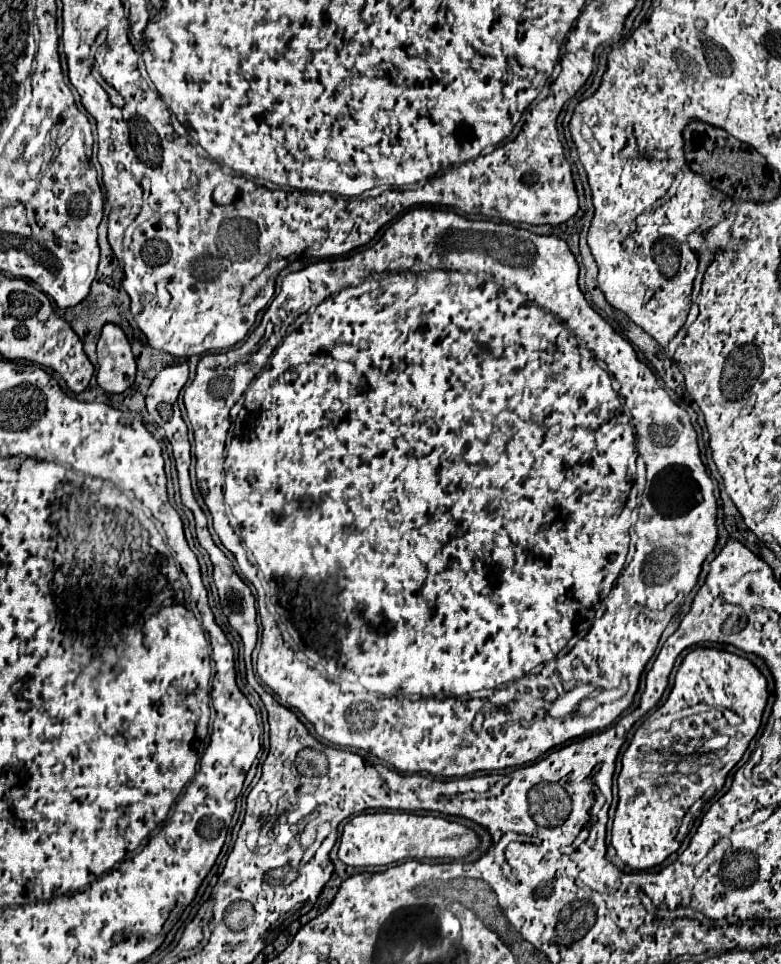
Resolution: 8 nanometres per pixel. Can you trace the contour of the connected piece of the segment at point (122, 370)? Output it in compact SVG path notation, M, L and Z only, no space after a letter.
M105 323L97 343L97 385L107 393L123 393L135 381L135 357L125 331L115 323Z

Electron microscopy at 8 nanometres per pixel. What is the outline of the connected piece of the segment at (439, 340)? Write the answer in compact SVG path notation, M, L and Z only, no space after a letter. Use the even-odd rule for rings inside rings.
M419 207L419 209L411 209L411 211L407 211L407 213L405 213L405 215L403 215L403 217L399 217L399 219L397 219L397 221L395 221L395 223L391 223L391 225L389 225L389 227L387 227L387 229L385 229L385 233L383 233L383 235L381 235L381 239L379 239L379 241L377 241L377 243L375 243L375 245L371 245L371 247L367 247L367 249L363 249L363 251L357 251L357 253L355 253L355 255L349 255L349 257L345 257L345 259L335 259L335 261L317 261L317 263L313 263L313 265L309 265L309 267L305 267L305 269L301 269L301 271L297 271L297 273L291 273L291 275L287 275L287 277L285 277L285 279L283 279L283 283L281 283L281 291L279 291L279 295L277 295L277 297L275 297L275 299L273 299L273 301L271 301L271 305L269 305L269 307L267 307L267 311L265 311L265 315L263 315L263 319L261 319L261 323L259 323L259 329L257 329L257 331L253 331L253 333L251 333L251 335L249 335L249 339L247 339L247 341L245 341L245 345L243 345L243 347L235 347L235 349L229 349L229 351L225 351L225 353L213 353L213 355L203 355L203 359L201 359L201 361L199 361L199 365L197 365L197 375L195 375L195 379L193 379L193 383L191 383L191 385L189 385L189 387L187 387L187 389L185 389L185 395L183 395L183 399L185 399L185 403L187 403L187 405L185 405L185 409L187 409L187 407L189 407L189 409L187 409L187 415L189 415L189 421L191 421L191 427L193 427L193 435L195 435L195 457L197 457L197 465L195 465L195 471L197 471L197 481L199 481L199 483L207 483L207 491L205 491L205 493L203 493L203 497L205 497L205 505L207 505L207 507L209 507L209 511L211 511L211 515L213 515L213 527L215 527L215 531L217 531L217 535L219 535L219 539L221 539L221 543L223 543L223 545L225 545L225 547L227 547L227 549L229 549L229 551L231 551L231 553L233 553L233 555L235 555L235 559L237 559L237 563L239 563L239 569L241 569L241 573L243 573L243 575L245 575L245 577L247 577L247 579L249 579L249 581L251 581L251 583L253 583L253 585L255 585L255 587L257 587L257 593L259 593L259 597L257 597L257 603L259 603L259 615L261 615L261 621L263 621L263 639L261 639L261 651L259 651L259 657L257 657L257 675L259 675L259 679L261 679L261 681L263 681L263 683L265 683L265 685L267 685L267 687L269 687L269 689L271 689L271 690L269 690L269 691L270 691L270 692L271 692L271 693L272 693L272 692L273 692L273 695L274 695L274 693L275 693L275 695L277 695L277 697L279 697L279 699L281 699L281 701L285 701L285 703L287 703L287 705L291 705L291 707L295 707L295 709L299 709L299 711L301 711L301 713L303 713L303 715L305 715L305 717L307 717L307 719L309 719L309 721L311 721L311 723L313 723L313 727L315 727L315 733L317 733L317 735L319 735L319 737L323 737L323 739L325 739L325 741L329 741L329 743L333 743L333 745L341 745L341 747L359 747L359 749L365 749L365 751L369 751L369 753L373 753L373 755L375 755L375 757L379 757L379 759L383 759L383 761L387 761L387 763L391 763L391 765L393 765L393 767L395 767L395 769L399 769L399 771L401 771L401 773L431 773L431 775L437 775L437 777L445 777L445 779L449 779L449 777L465 777L465 775L471 775L471 773L477 773L477 771L497 771L497 769L505 769L505 767L519 767L519 765L527 765L527 763L533 763L533 761L537 761L537 759L539 759L539 757L541 757L541 755L545 755L545 753L547 753L547 751L549 751L549 749L553 749L553 747L557 747L557 745L563 745L563 743L565 743L565 741L569 741L569 739L577 739L577 737L583 737L583 735L591 735L591 733L595 733L595 731L603 731L603 729L605 729L605 727L609 727L609 725L611 725L611 723L613 723L613 721L615 721L615 719L617 719L617 717L619 717L619 715L621 715L621 713L623 713L623 711L625 711L625 709L627 709L627 707L629 707L629 705L631 705L631 701L633 701L633 695L635 695L635 691L637 691L637 687L639 687L639 679L641 679L641 673L643 673L643 669L645 669L645 665L647 665L647 661L649 661L649 659L651 659L651 657L653 657L653 653L655 653L655 649L657 649L657 643L659 643L659 637L661 637L661 633L663 633L663 629L665 629L665 625L667 625L667 623L669 623L669 621L671 621L671 617L673 617L673 615L675 615L675 613L677 613L677 611L679 611L679 607L681 607L681 605L683 605L683 601L685 601L685 597L687 597L687 595L689 595L689 593L691 593L691 589L693 589L693 587L695 587L695 583L697 583L697 577L699 577L699 573L701 573L701 565L703 565L703 561L705 561L705 559L707 559L707 555L709 555L709 553L711 553L711 551L713 551L713 549L715 549L715 543L717 543L717 525L715 525L715 519L717 519L717 501L715 501L715 495L713 495L713 483L711 483L711 477L709 477L709 475L707 475L707 469L705 469L705 465L704 465L704 464L703 464L703 461L701 461L701 455L699 455L699 443L697 443L697 433L695 433L695 429L693 429L693 425L691 425L691 419L689 419L689 413L687 413L687 411L685 411L685 409L681 409L681 407L679 407L679 405L677 405L677 403L675 403L675 401L673 401L673 399L671 399L671 397L669 397L669 393L667 393L667 391L665 391L665 389L663 389L663 387L661 387L661 383L659 383L659 381L657 381L657 379L655 379L655 375L653 375L653 373L651 373L651 369L649 369L649 367L647 367L647 365L645 365L645 363L641 363L641 361L639 361L639 359L637 359L637 353L635 353L635 349L633 349L633 345L631 345L631 343L629 343L629 341L627 341L627 339L623 339L623 337L621 337L621 335L619 335L619 333L617 333L617 331L615 331L615 329L613 329L613 327L611 327L611 325L609 325L609 323L607 323L607 321L605 321L605 319L603 319L603 317L599 317L599 315L597 315L597 313L595 313L595 311L593 311L593 309L591 309L591 307L589 307L589 309L587 309L587 311L585 311L585 303L587 303L587 301L585 301L585 295L583 295L583 293L581 293L581 289L579 289L579 283L577 283L577 277L579 277L579 267L577 267L577 261L575 261L575 257L573 257L573 253L571 253L571 251L569 251L569 247L567 247L567 243L565 243L565 241L563 241L563 239L559 239L559 237L553 237L553 235L535 235L535 233L531 233L531 231L527 231L527 229L519 229L519 227L513 227L513 225L507 225L507 223L493 223L493 221L471 221L471 219L465 219L465 217L461 217L461 215L457 215L457 213L453 213L453 211L439 211L439 209L427 209L427 207ZM417 263L427 263L427 265L431 265L431 267L433 267L433 269L421 269L421 273L399 273L399 271L407 271L407 269L411 269L411 267L413 267L413 265L417 265ZM353 277L361 277L361 281L363 281L363 283L361 283L361 285L357 285L357 289L347 289L347 287L355 287L355 285L353 285ZM307 311L309 311L309 315L307 315L307 319L305 319L305 321L303 321L303 323L301 323L301 325L299 325L299 327L297 327L297 329L295 329L295 331L291 331L291 333L289 333L289 335L285 335L285 329L287 329L287 327L289 327L289 325L291 325L291 323L293 323L293 321L295 321L295 319L297 319L297 317L299 317L299 315L301 315L301 313L307 313ZM561 323L565 323L565 325L567 325L567 327L569 327L569 329L571 329L571 331L573 331L573 333L575 333L575 335L577 335L577 337L579 337L579 339L581 339L581 341L577 341L577 337L569 337L569 333L565 333L565 325L561 325ZM333 357L335 357L335 359L349 359L349 361L345 361L345 365L337 365L337 361L333 361ZM597 359L601 359L601 361L605 361L605 363L607 363L607 371L609 371L609 373L607 373L607 371L605 371L605 367L603 367L603 365L599 365L599 361L597 361ZM609 375L611 375L611 377L613 377L613 379L615 379L615 381L617 381L617 385L621 385L621 389L619 389L619 393L621 393L621 395L623 395L623 399L625 399L625 405L627 405L627 407L629 407L629 411L631 411L631 415L633 415L633 421L635 421L635 429L637 429L637 449L635 449L635 435L633 435L633 429L631 429L631 425L629 425L629 419L627 419L627 417L625 417L625 413L623 413L623 405L621 405L621 399L619 399L619 393L617 393L617 391L615 391L615 389L613 389L613 383L611 383L611 377L609 377ZM233 405L244 405L244 408L245 408L245 411L247 411L247 429L245 429L245 433L247 433L247 436L246 436L246 435L245 435L245 434L244 434L244 432L243 432L243 429L242 429L242 434L241 434L241 435L242 435L242 436L241 436L241 438L240 438L240 441L232 441L232 439L235 439L235 434L234 434L234 433L235 433L235 431L234 431L234 429L235 429L235 425L236 425L236 418L237 418L237 417L238 417L238 413L240 413L240 411L241 411L241 410L242 410L242 406L234 406L234 407L233 407ZM637 451L639 451L639 455L641 455L641 457L643 457L643 459L645 459L645 465L647 465L647 487L645 487L645 491L643 491L643 497L641 497L641 501L643 501L643 503L641 503L641 504L638 504L638 491L637 491L637 487L635 487L635 459L637 459ZM243 541L245 541L245 545L247 545L247 549L251 549L251 551L253 551L253 555L255 555L255 561L256 561L256 562L255 562L255 563L254 563L254 564L253 564L253 563L249 563L249 559L247 559L247 557L245 557L245 551L246 551L246 549L245 549L245 546L244 546L244 543L243 543ZM265 591L267 591L267 595L269 595L269 601L271 601L271 605L273 605L273 607L275 607L275 609L277 609L277 611L281 611L281 615L283 615L283 619L285 619L285 621L291 621L291 623L293 623L293 627L295 627L295 629L297 629L297 633L299 633L299 637L301 637L301 639L303 639L303 642L302 642L302 640L301 640L301 639L299 639L299 640L298 640L298 641L294 641L294 642L293 642L293 644L288 644L288 643L286 643L286 642L285 642L285 641L283 641L283 637L281 637L281 631L279 631L279 625L277 625L277 621L275 621L275 617L273 617L273 615L271 615L271 613L269 613L269 611L267 611L267 607L265 607ZM583 630L587 630L587 634L586 634L586 636L587 636L587 639L581 639L581 641L579 641L579 643L577 643L577 645L575 645L575 647L573 647L573 649L571 649L571 659L573 659L573 661L577 661L577 669L575 669L575 681L577 681L577 685L579 685L579 683L593 683L593 685L595 685L595 689L597 689L597 693L599 693L599 691L603 691L603 689L617 689L617 687L619 687L619 685L621 685L621 679L623 679L623 677L625 677L625 679L627 679L627 683L629 683L629 689L627 689L627 693L625 693L625 695L623 695L623 697L621 697L621 699L615 699L615 701L613 701L613 703L609 703L609 705L599 705L599 707L597 707L597 709L595 709L595 711L593 711L593 713L591 713L591 715L589 715L589 717L577 717L577 719L571 719L571 717L565 717L565 719L553 719L553 717L551 717L551 715L547 715L547 711L545 711L545 709L543 709L543 697L545 697L545 695L547 695L547 689L541 689L541 681L537 681L537 685L531 685L531 687L525 687L525 689L513 689L513 691L515 691L515 695L513 695L513 697L511 697L511 699L501 699L501 701L497 701L497 703L499 703L499 705L509 705L509 711L507 711L507 713L493 713L493 717L489 717L489 721L485 721L485 723L483 723L483 729L481 729L481 733L479 733L479 735L477 735L477 733L475 733L475 731L473 731L473 719L475 719L475 715L477 715L477 711L479 711L479 709L481 709L481 707L483 707L483 703L485 703L485 701L487 701L487 699L472 699L472 698L488 698L488 697L490 697L490 696L491 696L491 695L492 695L492 694L493 694L493 692L494 692L494 690L493 690L493 689L495 689L495 687L499 687L499 685L501 685L501 686L500 686L500 687L499 687L499 688L500 688L500 689L502 689L502 688L504 688L504 687L506 687L506 686L507 686L507 685L508 685L508 684L503 684L503 683L507 683L507 681L511 681L511 679L517 679L517 675L519 675L519 673L521 673L521 675L523 675L523 676L524 676L524 675L525 675L525 673L528 673L528 674L537 674L537 673L539 673L539 672L540 672L540 671L541 671L541 670L542 670L542 668L543 668L543 666L544 666L544 664L545 664L545 663L547 663L547 661L551 661L551 659L555 659L555 657L557 657L557 653L559 653L559 651L561 651L561 649L563 649L563 647L565 647L565 645L567 645L567 641L569 641L569 639L571 639L571 637L573 637L573 635L575 635L575 633L577 633L577 631L583 631ZM311 651L313 651L313 655L317 655L317 657L313 657L313 659L315 659L315 661L319 661L319 662L313 662L313 661L311 661L311 660L310 660L310 659L309 659L309 658L308 658L308 657L307 657L307 655L311 655Z

